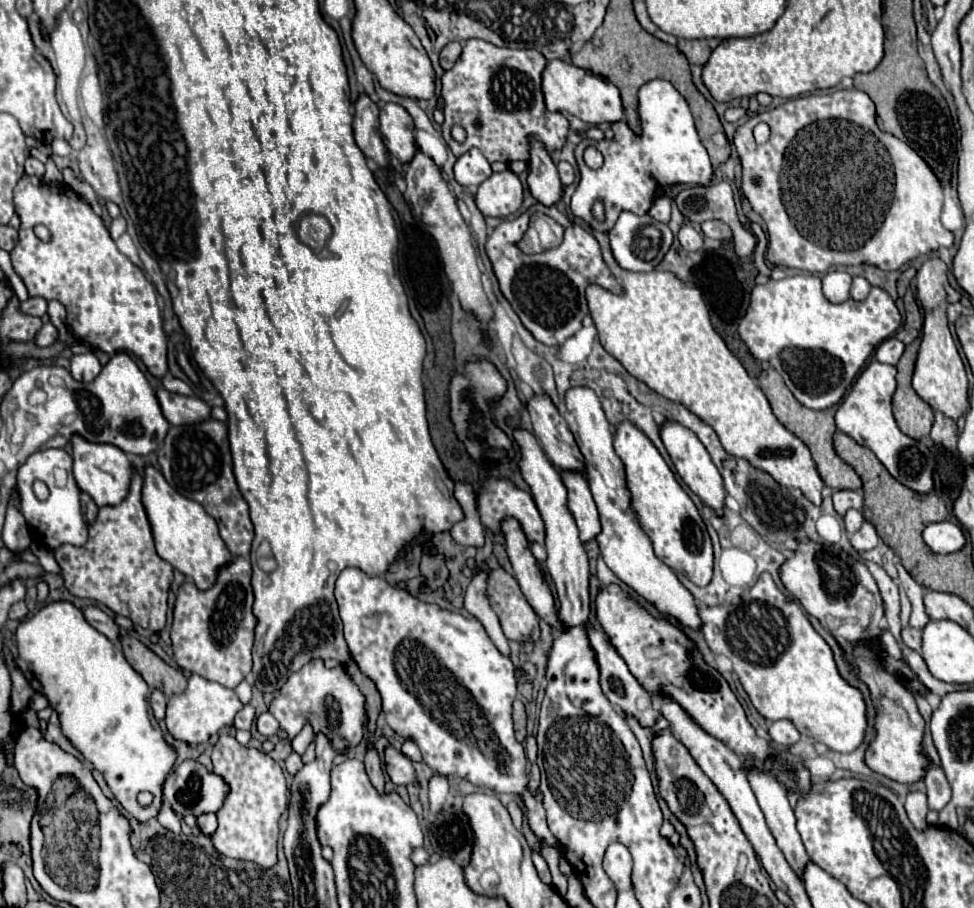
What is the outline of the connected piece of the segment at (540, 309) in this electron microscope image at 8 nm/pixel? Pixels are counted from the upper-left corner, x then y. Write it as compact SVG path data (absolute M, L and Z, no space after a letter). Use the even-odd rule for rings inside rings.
M536 204L528 208L524 214L520 214L516 220L512 222L504 220L488 236L486 242L486 252L494 264L494 272L498 276L504 296L508 298L520 320L526 322L524 326L534 334L534 338L538 338L538 342L546 346L562 346L570 336L574 336L582 328L582 318L588 314L588 304L584 296L586 286L600 284L614 294L622 292L622 288L618 286L612 272L602 260L602 252L596 238L590 232L582 230L580 226L566 222L568 222L566 216L560 214L556 206L546 208L542 204ZM536 212L554 218L558 224L566 228L564 228L564 240L558 248L530 256L516 246L516 222L530 222L530 216Z

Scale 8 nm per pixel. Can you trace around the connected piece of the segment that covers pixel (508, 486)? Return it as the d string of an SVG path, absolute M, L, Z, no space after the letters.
M490 478L478 494L478 508L482 524L488 526L492 532L500 532L500 520L504 516L514 516L520 520L526 538L544 546L546 528L534 498L526 490L516 488L510 480Z

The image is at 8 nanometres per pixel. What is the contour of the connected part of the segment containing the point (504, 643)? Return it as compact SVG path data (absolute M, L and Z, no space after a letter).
M484 564L484 572L480 572L480 574L476 574L474 578L472 578L472 582L470 582L470 588L472 588L472 598L468 598L470 596L470 592L466 594L466 600L470 602L466 602L464 604L464 608L472 614L472 616L476 616L484 626L486 626L486 632L488 632L488 636L492 638L492 642L496 644L496 648L502 652L502 654L510 654L510 648L508 648L508 640L504 638L504 634L502 634L502 628L500 628L500 624L498 624L498 616L494 614L494 610L488 606L488 598L486 598L486 576L488 574L488 566Z

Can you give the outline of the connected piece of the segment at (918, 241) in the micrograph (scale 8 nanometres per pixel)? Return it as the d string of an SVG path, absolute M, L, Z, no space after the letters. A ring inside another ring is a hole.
M836 90L836 92L828 92L828 94L810 94L810 96L802 96L796 100L788 100L778 108L760 112L756 116L752 116L746 124L742 124L736 130L736 138L734 138L736 150L740 154L742 160L742 192L744 196L750 200L752 208L762 216L762 220L766 222L766 232L768 232L768 250L766 250L766 258L768 262L772 262L774 266L788 266L788 268L798 268L798 270L808 270L808 272L826 272L830 266L844 266L844 264L872 264L878 266L886 272L890 270L898 270L902 264L914 260L916 256L934 252L942 246L950 248L954 238L952 232L948 232L942 222L940 222L940 212L942 212L942 182L938 180L938 176L934 174L934 170L928 166L928 162L916 152L912 150L908 144L904 144L902 140L898 140L892 134L884 134L878 126L876 126L876 110L874 110L874 102L870 100L870 96L866 92L860 90ZM756 122L766 122L770 126L770 138L764 144L756 144L754 136L752 136L752 128ZM754 180L760 180L760 184L756 184Z

